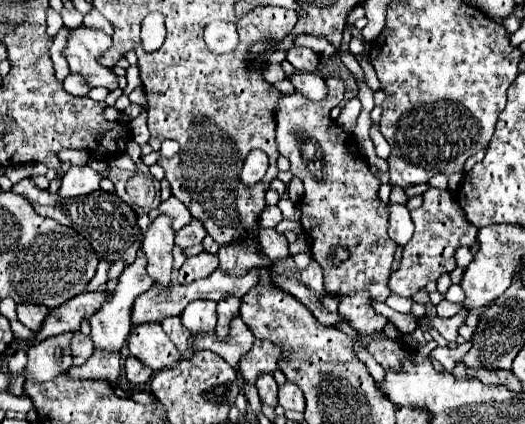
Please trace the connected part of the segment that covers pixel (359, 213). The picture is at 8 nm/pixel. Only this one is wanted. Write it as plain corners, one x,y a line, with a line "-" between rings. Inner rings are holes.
327,77
325,81
329,91
339,93
329,93
321,103
313,103
301,93
283,95
277,109
275,141
279,153
289,159
291,173
305,185
301,225
311,237
313,259
323,269
325,291
333,295
367,291
373,299
385,301
391,295
387,277
397,245
387,235
387,207
377,195
381,181
371,175
357,139
329,117
329,111
341,105
345,93
343,81
337,77
-
337,249
349,251
349,257
339,265
333,259
333,251

